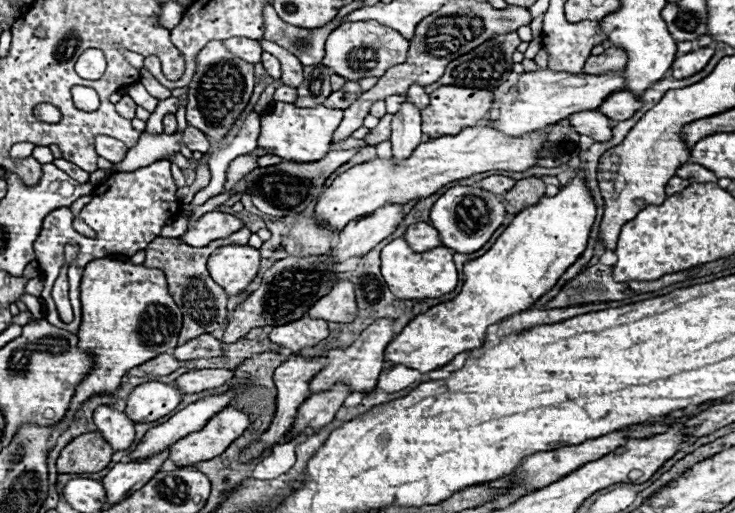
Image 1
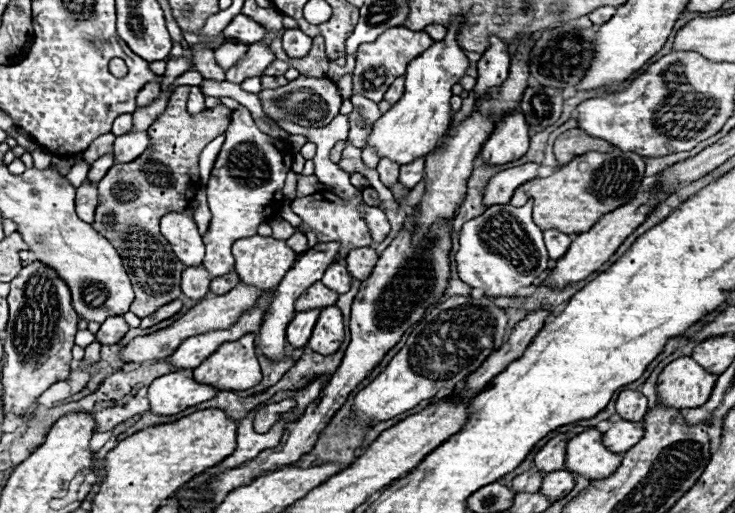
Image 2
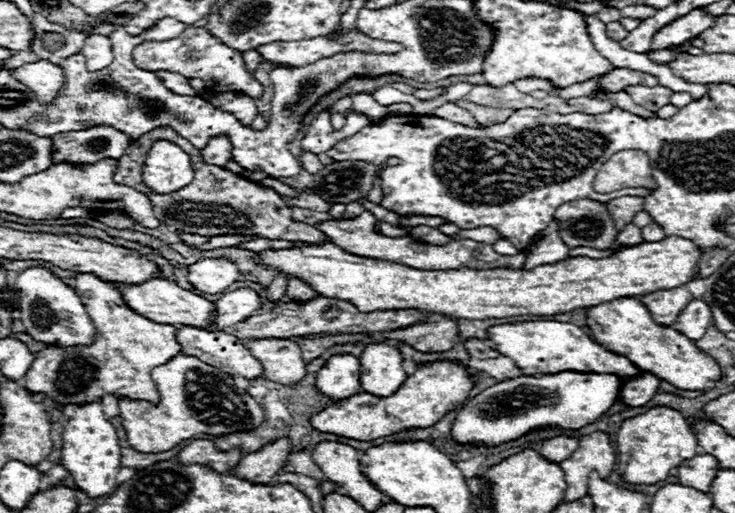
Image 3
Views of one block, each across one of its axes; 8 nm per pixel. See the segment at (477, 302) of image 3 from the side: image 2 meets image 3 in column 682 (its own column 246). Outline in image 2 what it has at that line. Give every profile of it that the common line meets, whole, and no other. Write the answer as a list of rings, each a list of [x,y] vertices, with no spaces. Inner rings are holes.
[[[258,234],[234,242],[232,254],[240,280],[262,290],[276,288],[298,256],[284,240],[262,238]]]

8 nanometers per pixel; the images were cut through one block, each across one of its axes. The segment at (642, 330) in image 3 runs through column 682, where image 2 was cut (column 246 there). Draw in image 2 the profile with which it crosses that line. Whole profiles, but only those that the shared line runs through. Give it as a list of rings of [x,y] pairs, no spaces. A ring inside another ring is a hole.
[[[246,334],[240,340],[222,344],[198,368],[194,368],[194,380],[232,392],[256,386],[262,372],[254,352],[254,338],[254,334]]]

